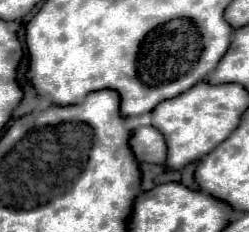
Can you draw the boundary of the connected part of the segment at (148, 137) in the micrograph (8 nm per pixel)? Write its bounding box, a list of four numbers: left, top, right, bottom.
[131,127,167,165]

